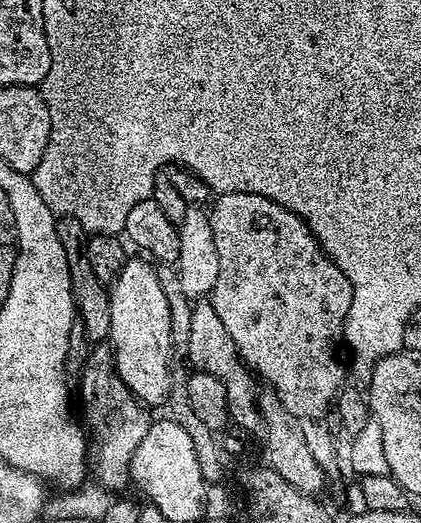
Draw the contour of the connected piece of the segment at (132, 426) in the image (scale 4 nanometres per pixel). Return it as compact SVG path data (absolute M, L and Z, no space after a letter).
M100 342L88 356L84 364L84 373L80 376L80 396L84 399L86 412L85 425L89 428L94 456L94 472L98 474L97 481L105 488L122 492L132 482L133 454L146 436L152 421L151 412L141 401L136 399L126 382L116 369L116 353L108 342Z

